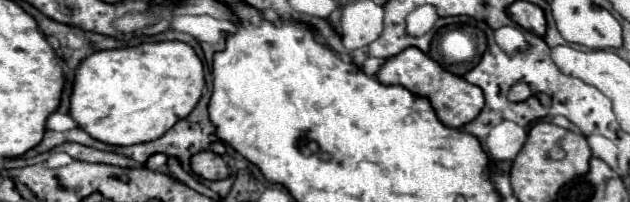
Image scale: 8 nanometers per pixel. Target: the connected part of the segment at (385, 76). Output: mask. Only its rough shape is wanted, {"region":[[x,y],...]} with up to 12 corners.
{"region":[[418,47],[386,59],[384,85],[426,97],[446,127],[484,107],[480,87]]}

